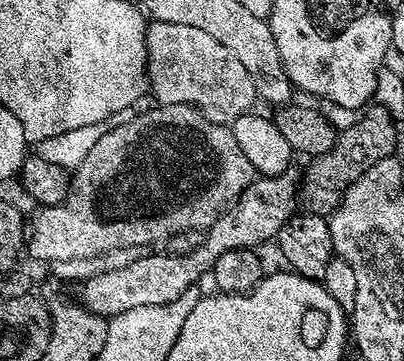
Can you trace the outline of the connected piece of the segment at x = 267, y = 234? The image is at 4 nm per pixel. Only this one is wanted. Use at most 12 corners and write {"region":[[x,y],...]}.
{"region":[[301,174],[257,176],[189,253],[152,251],[81,283],[109,319],[172,303],[218,255],[256,249],[297,212]]}

